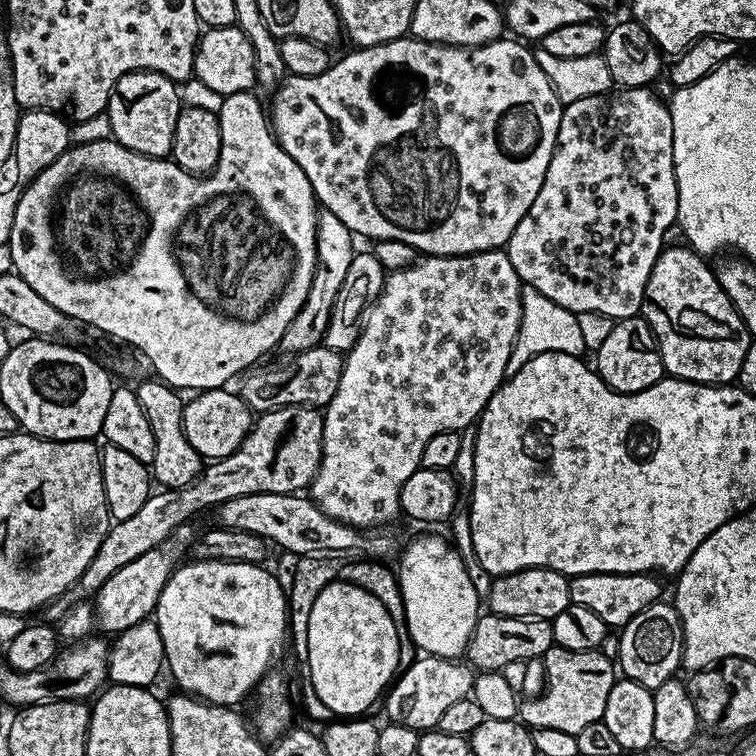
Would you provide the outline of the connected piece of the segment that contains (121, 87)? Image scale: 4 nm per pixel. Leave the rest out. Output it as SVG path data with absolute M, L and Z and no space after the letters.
M131 72L114 86L108 96L107 114L112 139L143 156L167 157L172 151L174 126L182 107L177 81L157 72Z

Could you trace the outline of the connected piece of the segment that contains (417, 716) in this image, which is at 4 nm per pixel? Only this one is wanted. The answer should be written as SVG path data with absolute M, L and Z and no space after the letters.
M425 654L415 659L410 667L395 677L394 683L387 689L383 701L384 708L388 711L387 719L393 724L417 730L435 729L438 718L442 718L442 713L453 702L462 702L473 695L473 669L467 663L460 663L459 659Z

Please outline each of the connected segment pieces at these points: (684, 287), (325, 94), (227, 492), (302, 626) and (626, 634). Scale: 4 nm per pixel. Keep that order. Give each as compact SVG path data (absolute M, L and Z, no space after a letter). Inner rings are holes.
M668 246L661 251L646 282L642 315L656 336L656 345L660 351L664 371L674 380L717 386L731 385L739 377L740 367L746 358L746 350L754 342L753 333L744 325L744 320L730 302L726 290L722 290L713 265L687 246L681 248Z
M411 35L351 51L333 62L322 74L288 76L281 80L270 107L272 131L286 154L302 166L306 178L312 183L317 201L327 211L338 214L338 218L342 218L344 225L357 237L369 236L372 242L406 242L417 253L429 256L465 256L503 249L518 222L522 222L526 210L530 210L530 202L534 202L534 198L538 198L538 190L542 190L546 166L550 166L550 158L556 149L560 125L561 109L550 86L550 78L546 78L546 74L542 74L542 66L538 66L535 51L516 38L501 38L477 48L459 48L453 44L417 40Z
M299 404L259 413L248 432L248 437L238 450L234 450L234 454L211 461L200 473L199 478L186 486L153 491L142 510L138 510L138 514L115 521L109 527L102 546L98 546L94 562L86 566L79 582L63 596L47 605L47 619L52 622L63 620L64 613L69 608L95 594L106 582L106 578L110 578L110 574L122 570L126 562L134 562L134 558L146 554L146 550L159 548L160 543L172 535L178 525L189 523L193 519L191 516L196 516L207 508L215 509L222 502L230 502L230 498L242 498L242 494L303 493L318 474L322 458L323 433L324 418L319 408Z
M358 549L345 550L318 550L317 553L302 555L295 559L296 566L292 574L291 584L288 590L289 596L289 631L290 640L294 642L294 652L300 662L307 661L309 652L308 632L310 609L313 606L314 598L318 596L322 589L330 582L330 577L334 578L342 574L342 579L347 584L358 586L362 590L366 590L370 594L374 594L374 598L378 598L378 602L382 602L382 606L386 606L386 610L390 614L390 618L394 618L394 622L398 626L404 626L407 622L404 613L403 594L400 593L400 586L397 580L397 573L392 568L388 569L387 563L381 562L376 558L364 558L364 552ZM344 560L356 560L353 564L348 564L344 568Z
M657 602L646 606L642 614L634 614L630 622L619 629L620 658L618 668L627 679L654 689L673 679L681 671L684 658L684 631L680 615L671 603Z

